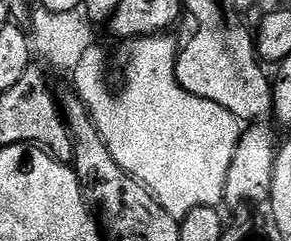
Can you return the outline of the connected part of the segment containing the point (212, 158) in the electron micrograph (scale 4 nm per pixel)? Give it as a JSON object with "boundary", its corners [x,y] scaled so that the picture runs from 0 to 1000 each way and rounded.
{"boundary":[[[529,145],[522,154],[474,154],[454,174],[457,187],[443,203],[443,257],[430,270],[430,357],[405,386],[388,386],[388,369],[375,357],[375,336],[361,324],[361,220],[344,195],[302,203],[278,249],[251,290],[247,365],[292,436],[306,440],[306,469],[320,485],[326,527],[340,544],[340,560],[354,577],[354,593],[368,593],[368,627],[381,627],[381,643],[395,660],[395,676],[409,676],[409,693],[423,693],[423,710],[436,710],[471,751],[488,751],[498,772],[526,801],[526,822],[574,871],[591,900],[612,909],[639,900],[643,888],[670,859],[698,859],[732,838],[759,842],[773,830],[773,763],[780,759],[780,710],[794,693],[794,660],[808,643],[808,610],[821,593],[835,535],[814,498],[814,481],[801,473],[780,444],[753,444],[753,427],[725,427],[725,411],[687,402],[667,386],[646,386],[622,357],[608,324],[608,228],[615,216],[615,170],[595,145]]]}

